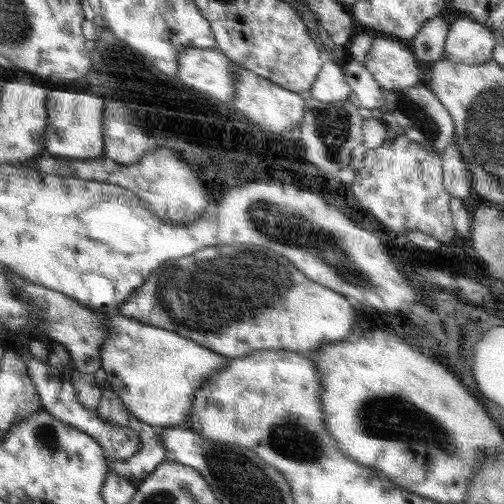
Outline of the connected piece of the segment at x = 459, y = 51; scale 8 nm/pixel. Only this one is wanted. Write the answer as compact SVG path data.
M465 17L453 18L446 37L444 57L460 64L482 64L493 60L497 42L484 24Z

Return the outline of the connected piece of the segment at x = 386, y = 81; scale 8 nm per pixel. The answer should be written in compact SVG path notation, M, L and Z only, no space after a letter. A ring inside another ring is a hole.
M376 35L368 52L368 60L363 64L372 73L381 89L406 90L420 84L419 61L406 42L394 37Z

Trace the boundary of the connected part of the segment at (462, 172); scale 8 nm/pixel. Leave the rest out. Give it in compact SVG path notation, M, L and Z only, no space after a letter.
M455 142L448 144L441 155L443 168L442 186L452 198L465 199L472 196L474 190L473 175L466 168L466 163L462 160L460 150Z

